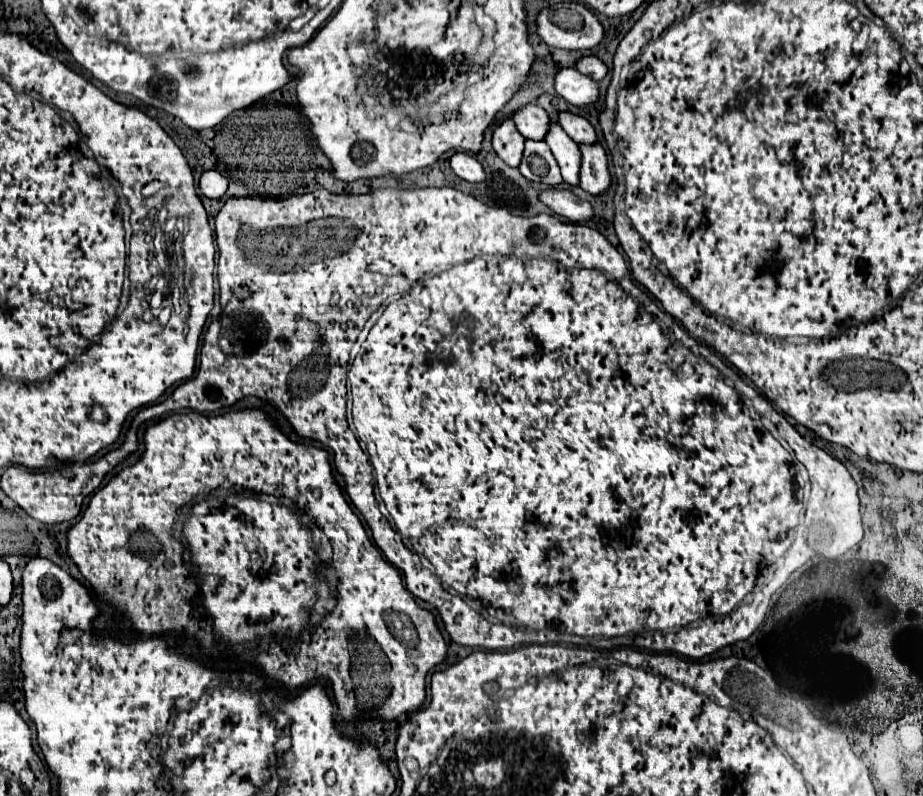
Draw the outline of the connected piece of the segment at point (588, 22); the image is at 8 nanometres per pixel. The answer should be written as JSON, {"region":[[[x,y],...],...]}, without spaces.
{"region":[[[565,2],[541,10],[537,30],[545,44],[561,50],[591,50],[605,36],[599,18],[579,2]]]}

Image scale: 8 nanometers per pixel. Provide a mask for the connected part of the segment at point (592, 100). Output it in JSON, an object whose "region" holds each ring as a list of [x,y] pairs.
{"region":[[[563,68],[555,76],[555,90],[577,108],[589,108],[599,102],[599,84],[575,68]]]}

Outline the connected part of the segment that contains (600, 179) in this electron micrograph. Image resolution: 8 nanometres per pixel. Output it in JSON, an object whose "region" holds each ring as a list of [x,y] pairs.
{"region":[[[581,146],[583,164],[581,164],[581,188],[587,194],[599,196],[609,190],[611,174],[607,166],[607,154],[603,146]]]}

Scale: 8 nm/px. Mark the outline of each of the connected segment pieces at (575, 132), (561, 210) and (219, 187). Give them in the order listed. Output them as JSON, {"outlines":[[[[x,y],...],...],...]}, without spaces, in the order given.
{"outlines":[[[[561,112],[559,124],[577,144],[597,144],[599,142],[595,128],[583,116],[577,116],[571,112]]],[[[545,190],[539,194],[539,198],[555,214],[559,214],[565,220],[575,222],[575,224],[585,224],[595,216],[593,206],[569,190]]],[[[209,170],[209,172],[205,172],[201,176],[199,188],[201,188],[201,194],[205,198],[219,200],[225,194],[225,190],[227,190],[227,178],[223,178],[217,170]]]]}

